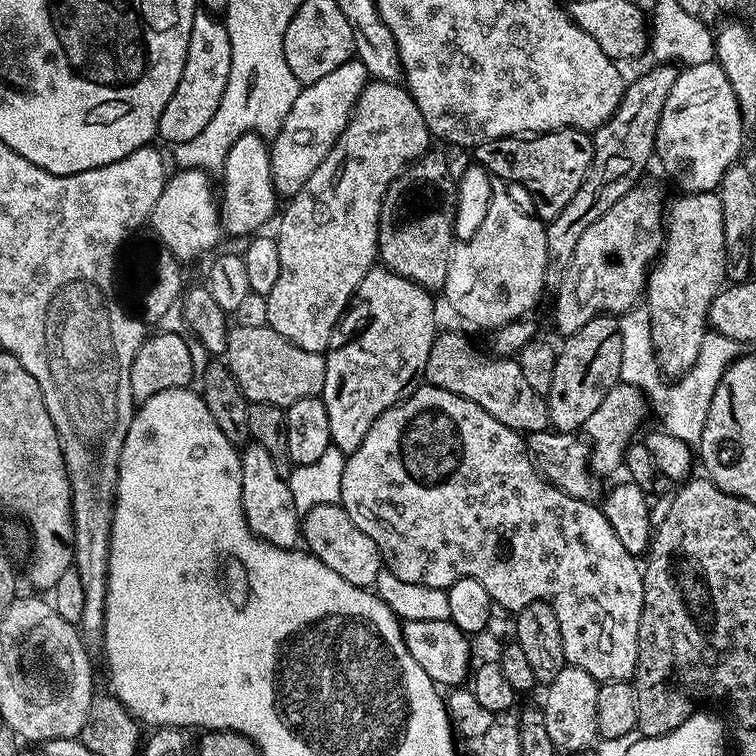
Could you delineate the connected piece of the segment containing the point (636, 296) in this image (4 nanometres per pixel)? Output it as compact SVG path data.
M641 182L635 188L630 189L582 238L578 241L578 250L574 250L574 258L570 266L564 271L564 281L560 288L555 289L556 318L554 320L563 337L570 337L582 326L590 322L595 316L609 314L623 314L629 312L641 303L648 286L648 274L660 249L664 247L666 235L666 204L660 201L660 192L652 184Z

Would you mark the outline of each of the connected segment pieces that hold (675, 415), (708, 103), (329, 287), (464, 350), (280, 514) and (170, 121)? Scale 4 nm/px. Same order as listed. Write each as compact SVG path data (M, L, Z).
M711 330L705 331L694 366L690 366L688 373L679 377L673 383L676 385L668 392L668 401L664 404L663 431L674 434L674 438L680 439L681 442L699 445L702 430L706 426L706 414L710 414L710 398L714 398L714 390L718 382L722 382L722 374L736 361L741 352L741 345L736 341Z
M715 62L694 64L681 71L674 82L674 90L670 90L666 98L666 106L662 106L654 156L657 161L673 160L688 171L676 176L685 193L716 192L726 170L741 159L744 131L746 125L738 98L734 98L730 78L726 78L722 66Z
M375 79L365 86L358 98L353 114L348 120L346 130L342 130L338 142L332 147L330 154L326 154L322 166L318 166L318 170L314 170L314 174L310 174L306 186L302 186L302 190L298 190L298 194L287 201L288 209L285 210L284 217L282 217L283 212L279 217L279 220L281 219L280 232L277 231L275 237L278 242L278 258L282 261L282 271L278 273L278 283L274 286L274 290L270 290L270 294L267 296L266 314L268 315L269 328L273 328L278 334L282 334L282 338L294 342L294 346L298 346L302 350L310 350L321 354L327 353L332 331L337 328L341 316L347 311L353 296L356 294L356 287L362 282L362 278L366 276L367 272L377 263L380 246L380 204L384 201L386 190L400 177L401 172L404 171L407 165L419 160L421 156L429 151L428 140L430 141L430 133L426 122L414 102L414 98L407 92L405 87L396 82Z
M441 331L437 335L430 350L430 358L424 367L423 379L433 388L450 390L462 398L470 398L470 402L478 402L478 406L482 406L482 410L486 410L486 414L494 414L494 418L498 418L498 422L502 422L502 426L510 426L521 434L542 432L549 427L548 401L526 382L518 360L516 358L497 358L492 354L483 356L460 332Z
M248 442L239 449L239 453L242 470L240 497L249 530L267 544L295 549L302 540L302 514L294 506L294 494L290 494L285 473L274 466L274 458L270 458L270 453L262 446Z
M198 10L190 26L190 42L186 46L186 66L182 66L182 78L178 78L178 90L166 102L162 118L158 118L156 136L164 139L169 146L190 142L206 130L214 110L226 94L226 78L230 78L230 34L219 15Z

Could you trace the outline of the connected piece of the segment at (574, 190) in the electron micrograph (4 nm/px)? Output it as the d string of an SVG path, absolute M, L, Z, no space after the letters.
M559 128L557 132L541 132L527 138L503 136L476 145L474 160L486 171L493 172L497 181L521 184L526 191L533 192L544 203L539 215L550 221L564 209L570 198L574 198L574 194L578 194L578 186L582 186L590 170L592 138L579 128Z

